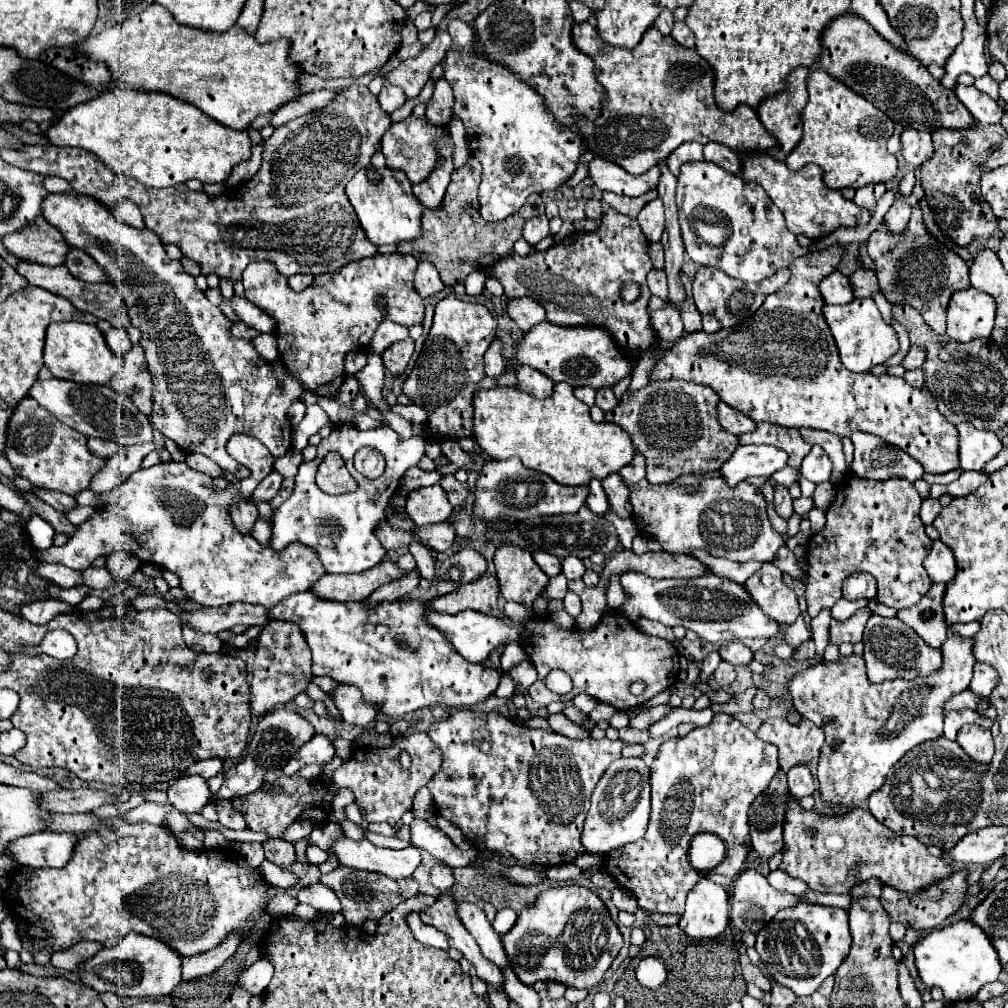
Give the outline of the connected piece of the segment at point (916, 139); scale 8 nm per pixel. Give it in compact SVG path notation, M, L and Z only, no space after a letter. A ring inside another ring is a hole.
M907 127L901 133L901 143L903 143L901 153L903 153L905 161L913 167L921 167L935 155L935 147L933 147L929 131L917 131L917 129Z

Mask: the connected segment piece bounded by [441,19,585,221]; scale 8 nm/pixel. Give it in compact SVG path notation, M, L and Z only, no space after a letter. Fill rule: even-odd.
M459 19L451 21L449 35L451 35L451 47L445 59L441 61L443 77L453 87L455 95L453 111L465 123L467 145L471 149L471 155L479 159L479 163L483 165L483 175L479 185L481 217L487 221L499 221L521 209L531 193L559 189L559 185L575 173L585 147L579 133L561 129L553 121L553 115L543 107L543 99L525 81L515 77L507 67L475 53L475 35L467 23Z

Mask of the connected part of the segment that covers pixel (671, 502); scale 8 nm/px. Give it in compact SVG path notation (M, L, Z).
M703 477L697 489L689 487L635 487L631 489L631 505L633 505L633 521L639 533L655 537L663 551L667 553L691 553L695 549L703 549L715 557L723 557L729 561L773 561L779 547L787 545L791 537L799 531L801 517L795 515L787 523L787 533L779 533L773 529L767 503L763 493L749 485L739 483L737 487L729 487L721 477Z

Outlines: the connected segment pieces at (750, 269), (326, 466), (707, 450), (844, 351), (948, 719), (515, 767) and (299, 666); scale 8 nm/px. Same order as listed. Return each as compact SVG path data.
M683 163L677 183L677 207L687 255L697 265L717 267L725 271L729 277L741 279L745 283L759 283L777 273L779 269L787 269L793 259L809 253L809 247L799 247L795 235L785 227L781 211L773 205L773 201L759 183L745 181L739 175L733 175L717 167L715 163Z
M335 453L327 455L325 461L319 465L317 485L329 495L344 494L357 489L356 481L353 481L349 471L345 471L343 459Z
M651 381L647 387L625 393L619 405L605 413L611 423L621 425L647 459L649 483L669 483L683 473L705 473L719 469L739 447L737 437L717 421L717 393L711 387L689 381Z
M869 297L853 299L853 303L847 303L847 305L825 305L823 317L831 327L835 343L839 347L841 361L849 371L855 371L855 373L871 371L875 365L885 363L899 351L899 339L895 329L883 321L875 301Z
M963 709L963 711L947 711L945 713L945 737L947 739L955 739L957 731L967 725L967 723L977 723L981 727L991 727L991 719L983 719L977 711L969 711L969 709Z
M457 711L447 719L431 723L427 735L437 743L443 753L443 765L427 783L437 815L451 821L463 831L473 847L479 851L507 851L523 863L537 863L543 867L571 863L583 853L579 835L589 799L599 783L603 771L621 757L625 741L617 739L569 739L551 729L533 729L501 713Z
M269 621L257 639L253 681L251 681L251 711L253 711L253 715L263 715L263 713L271 711L277 703L291 701L297 693L305 691L311 677L313 677L311 651L309 651L309 645L305 643L305 637L301 633L295 633L293 623Z

